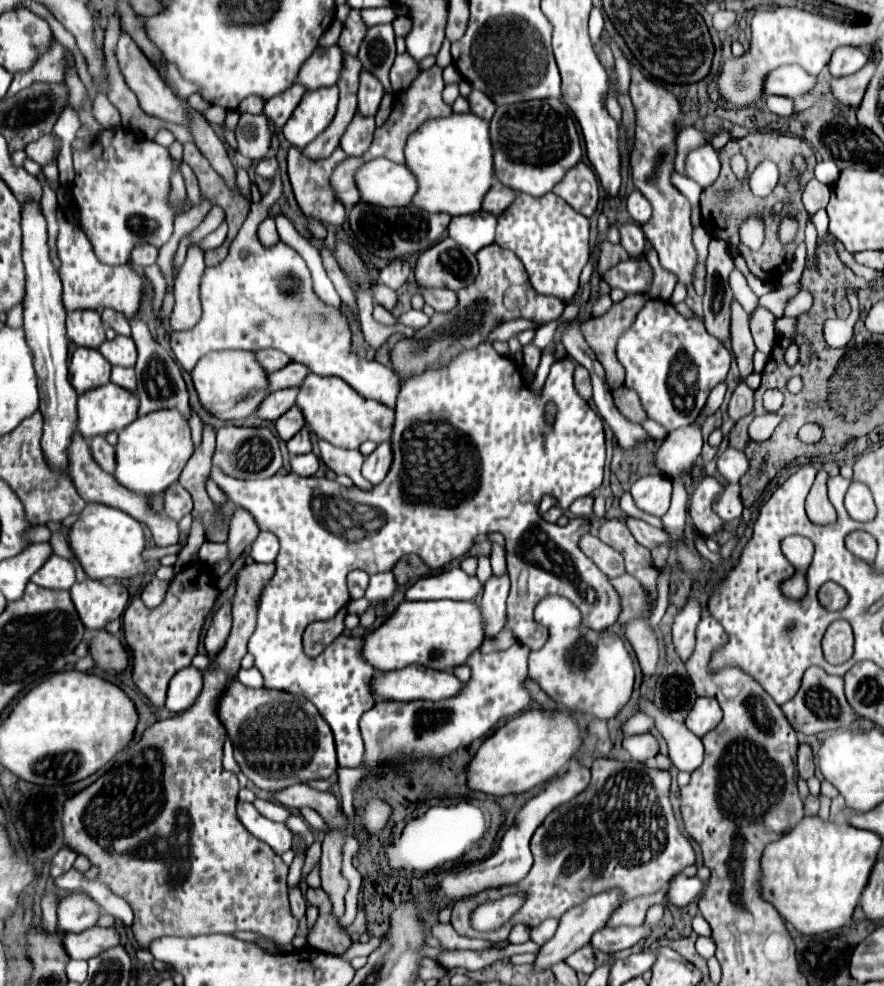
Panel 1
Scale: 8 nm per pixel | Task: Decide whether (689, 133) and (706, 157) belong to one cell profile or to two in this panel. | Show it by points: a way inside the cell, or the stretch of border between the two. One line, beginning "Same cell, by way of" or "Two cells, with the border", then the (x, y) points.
Two cells, with the border (685, 175), (684, 169), (686, 156), (691, 152), (691, 149), (696, 149), (699, 145), (705, 143)

